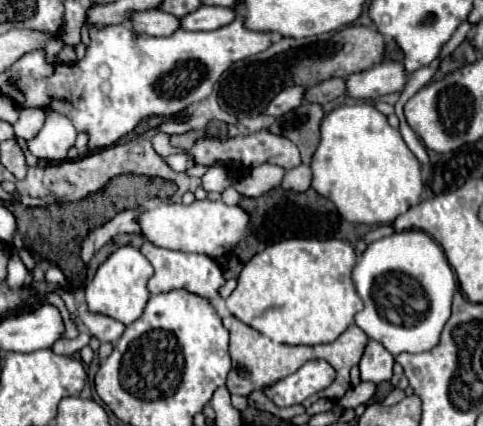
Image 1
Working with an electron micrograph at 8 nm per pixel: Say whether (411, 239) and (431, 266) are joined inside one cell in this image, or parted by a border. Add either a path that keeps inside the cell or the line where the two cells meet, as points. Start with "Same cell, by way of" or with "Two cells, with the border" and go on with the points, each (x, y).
Same cell, by way of (419, 254)

